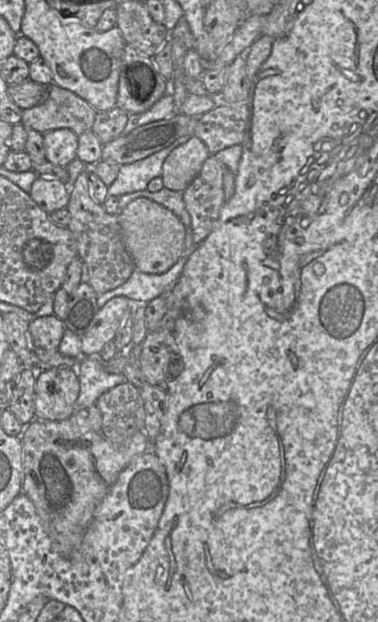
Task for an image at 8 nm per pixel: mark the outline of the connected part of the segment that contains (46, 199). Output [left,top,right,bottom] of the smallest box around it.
[29,177,70,214]

